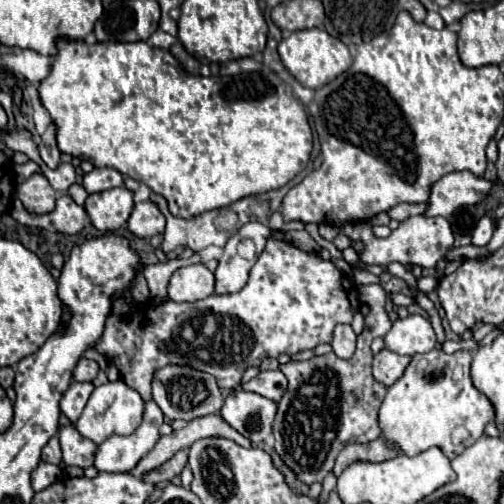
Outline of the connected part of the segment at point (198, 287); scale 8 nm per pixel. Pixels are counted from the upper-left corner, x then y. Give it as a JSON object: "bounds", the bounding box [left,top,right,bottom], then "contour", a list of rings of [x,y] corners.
{"bounds":[169,265,213,303],"contour":[[[203,265],[179,267],[169,281],[169,299],[175,303],[195,303],[213,295],[213,273]]]}

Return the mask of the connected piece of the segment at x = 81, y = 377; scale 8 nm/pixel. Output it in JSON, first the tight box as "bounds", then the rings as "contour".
{"bounds":[73,359,99,381],"contour":[[[81,359],[73,371],[73,379],[75,381],[93,381],[99,373],[99,365],[97,361],[91,361],[91,359]]]}

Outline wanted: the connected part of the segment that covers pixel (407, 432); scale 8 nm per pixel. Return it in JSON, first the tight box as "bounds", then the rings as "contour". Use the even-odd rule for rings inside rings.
{"bounds":[379,349,493,459],"contour":[[[433,349],[423,355],[413,355],[403,377],[389,389],[379,409],[381,437],[391,447],[399,447],[407,457],[415,457],[431,447],[439,447],[449,459],[457,457],[471,447],[485,431],[487,423],[493,423],[493,403],[471,383],[469,377],[471,355],[467,351],[447,355],[441,349]]]}

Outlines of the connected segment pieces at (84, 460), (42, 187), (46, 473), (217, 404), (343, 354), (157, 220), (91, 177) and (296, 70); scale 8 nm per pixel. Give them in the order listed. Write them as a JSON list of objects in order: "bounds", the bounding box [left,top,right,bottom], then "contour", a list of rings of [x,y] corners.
[{"bounds":[59,427,97,469],"contour":[[[61,427],[59,429],[61,439],[61,451],[63,451],[63,463],[65,465],[77,465],[81,469],[87,469],[95,461],[97,445],[89,439],[83,439],[75,427]]]},{"bounds":[17,173,57,213],"contour":[[[33,173],[27,181],[23,181],[17,187],[17,195],[29,213],[49,213],[55,209],[57,191],[41,173]]]},{"bounds":[31,461,63,491],"contour":[[[41,461],[39,467],[31,475],[31,485],[33,485],[35,491],[43,491],[49,485],[53,485],[55,481],[59,481],[61,477],[63,477],[63,471],[57,465],[51,465],[51,463],[43,463]]]},{"bounds":[153,365,223,421],"contour":[[[165,365],[155,371],[153,375],[155,383],[161,383],[165,391],[153,391],[153,401],[159,405],[163,415],[167,419],[185,419],[191,421],[195,417],[219,413],[223,407],[223,393],[217,385],[217,379],[209,373],[201,373],[195,369],[189,369],[185,365]]]},{"bounds":[331,325,355,359],"contour":[[[351,325],[335,327],[331,347],[333,347],[333,353],[341,359],[349,359],[355,353],[355,331],[351,329]]]},{"bounds":[127,201,165,237],"contour":[[[141,201],[141,203],[135,203],[135,209],[127,221],[127,227],[137,237],[153,237],[157,233],[163,233],[165,217],[157,207],[157,203]]]},{"bounds":[83,167,123,193],"contour":[[[109,167],[93,169],[83,179],[83,187],[87,189],[87,193],[99,193],[99,191],[107,191],[121,185],[123,185],[123,175],[117,169],[109,169]]]},{"bounds":[279,29,351,89],"contour":[[[305,29],[305,31],[295,31],[287,39],[279,43],[279,55],[287,71],[305,87],[309,89],[319,89],[321,85],[333,81],[333,77],[341,75],[345,69],[351,65],[351,55],[345,43],[339,39],[331,37],[327,31],[321,29]]]}]

